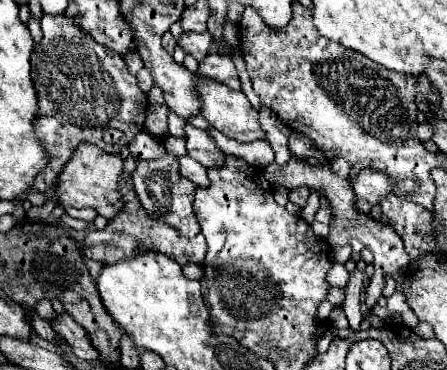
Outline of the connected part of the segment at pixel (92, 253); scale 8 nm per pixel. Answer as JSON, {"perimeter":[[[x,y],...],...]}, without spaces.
{"perimeter":[[[123,175],[125,179],[125,187],[123,189],[123,199],[125,199],[125,209],[113,217],[105,229],[89,229],[85,235],[85,243],[83,243],[83,255],[85,259],[93,259],[101,265],[111,265],[117,263],[121,259],[127,259],[129,255],[135,255],[139,249],[147,249],[147,251],[159,251],[169,255],[171,259],[175,259],[179,265],[185,265],[187,261],[195,261],[201,263],[207,251],[207,243],[203,239],[203,235],[195,235],[191,239],[181,237],[173,227],[169,227],[167,223],[159,223],[155,219],[151,219],[143,209],[141,203],[137,201],[135,193],[133,193],[133,183],[131,183],[131,175]]]}

